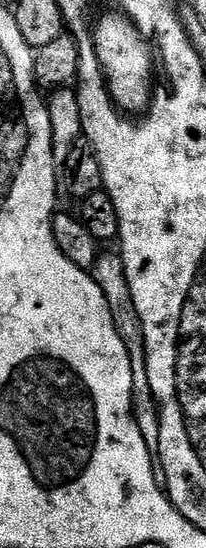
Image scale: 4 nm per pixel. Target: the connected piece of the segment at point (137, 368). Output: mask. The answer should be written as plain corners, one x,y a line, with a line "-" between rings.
117,252
106,253
94,262
92,276
100,291
108,299
108,307
112,311
112,319
124,347
128,351
128,359
132,363
132,395
134,396
134,418
140,427
140,435
144,435
144,447
150,454
157,454
160,447
160,423
158,422
158,404
150,394
148,383
148,367
146,366
146,344
142,338
142,324
138,321
136,307
132,303
132,295
128,287
126,272
122,270
122,259

